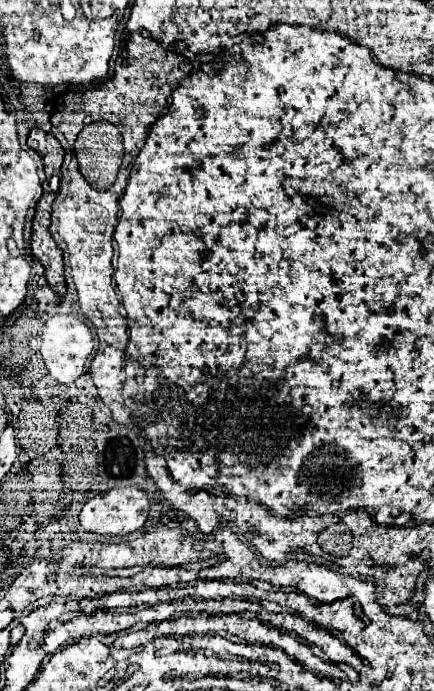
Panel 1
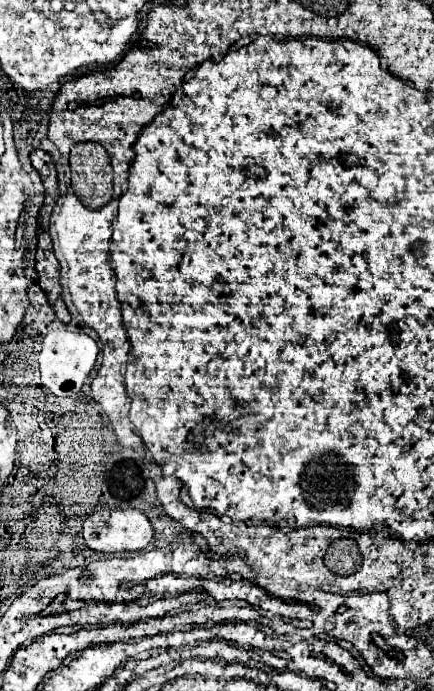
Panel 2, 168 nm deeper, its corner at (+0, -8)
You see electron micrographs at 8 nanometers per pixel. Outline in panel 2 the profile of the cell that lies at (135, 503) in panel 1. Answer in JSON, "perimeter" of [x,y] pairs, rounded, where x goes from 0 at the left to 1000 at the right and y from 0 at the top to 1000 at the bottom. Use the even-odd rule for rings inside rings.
{"perimeter":[[[233,735],[219,744],[200,747],[191,755],[191,779],[200,784],[200,790],[210,796],[224,799],[242,799],[242,802],[260,802],[260,799],[311,799],[311,796],[329,796],[348,779],[353,779],[353,764],[343,750],[334,747],[334,741],[316,738],[316,735],[293,735],[293,738],[274,738],[274,735]]]}

